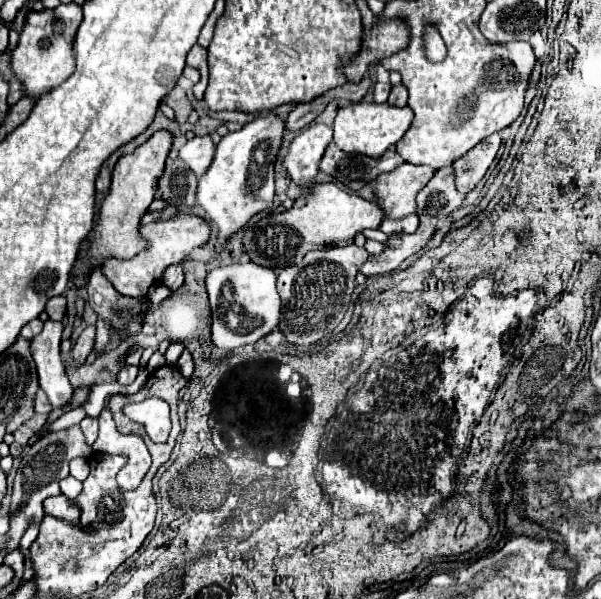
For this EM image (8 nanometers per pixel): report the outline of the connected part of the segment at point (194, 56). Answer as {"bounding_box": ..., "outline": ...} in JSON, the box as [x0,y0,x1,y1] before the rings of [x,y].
{"bounding_box":[186,44,209,98],"outline":[[[195,44],[186,56],[186,65],[197,68],[200,72],[200,80],[194,86],[198,86],[198,92],[200,92],[200,88],[202,88],[202,98],[207,88],[209,78],[207,57],[207,49],[202,48],[199,44]]]}

